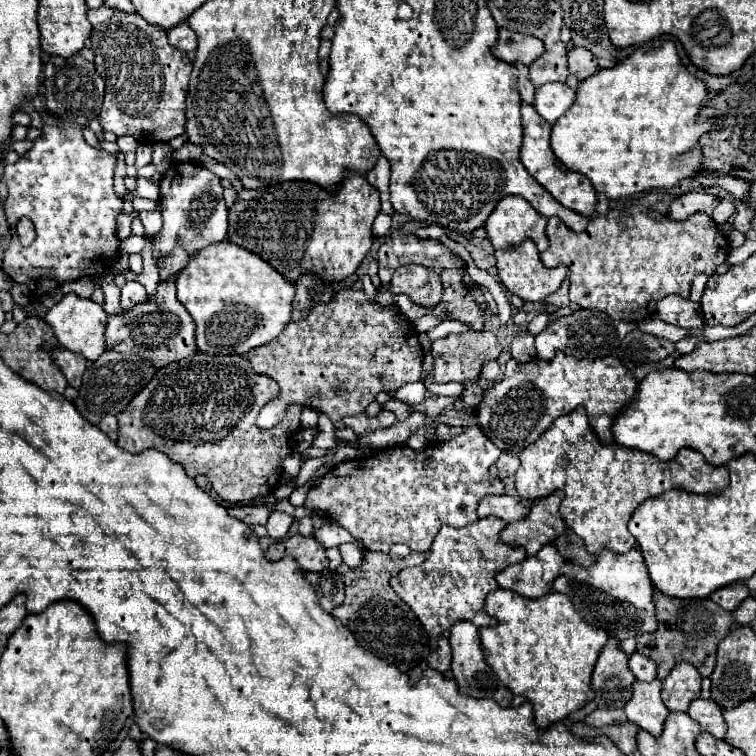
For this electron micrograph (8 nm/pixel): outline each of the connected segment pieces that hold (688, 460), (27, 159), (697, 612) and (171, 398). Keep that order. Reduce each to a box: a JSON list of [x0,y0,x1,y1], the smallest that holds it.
[[516,408,728,554],[2,86,122,299],[636,590,732,680],[118,352,302,502]]

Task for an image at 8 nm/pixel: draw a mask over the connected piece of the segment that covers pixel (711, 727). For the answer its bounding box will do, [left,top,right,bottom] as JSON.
[688,698,726,738]

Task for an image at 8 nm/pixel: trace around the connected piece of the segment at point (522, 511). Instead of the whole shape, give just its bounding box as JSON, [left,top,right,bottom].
[478,496,528,522]

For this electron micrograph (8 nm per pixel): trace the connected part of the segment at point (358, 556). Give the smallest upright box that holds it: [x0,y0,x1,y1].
[338,544,362,568]

